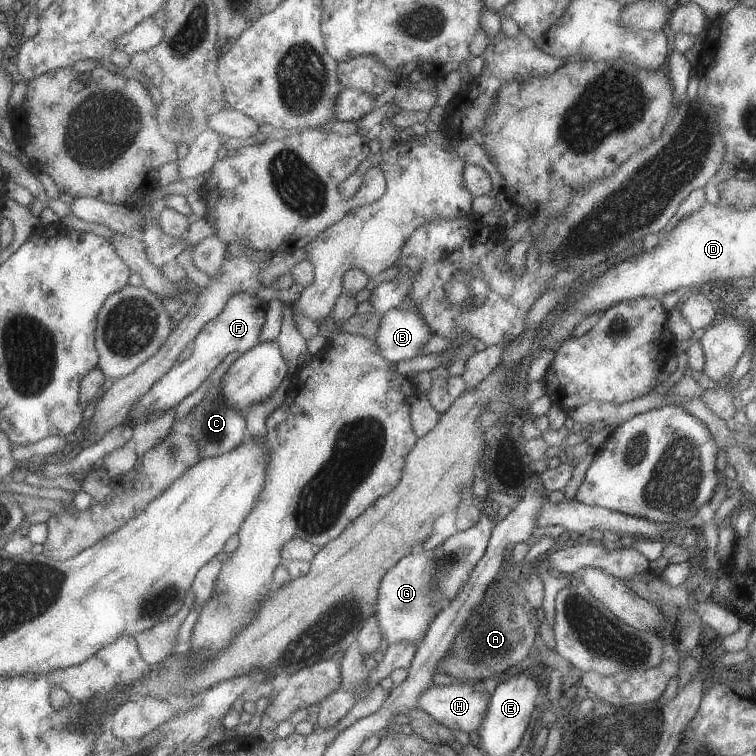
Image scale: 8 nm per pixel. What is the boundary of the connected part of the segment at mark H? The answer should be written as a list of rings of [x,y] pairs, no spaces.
[[[456,681],[448,686],[433,686],[423,691],[418,706],[451,732],[459,730],[469,733],[481,729],[489,709],[490,698],[491,695],[479,686]]]

